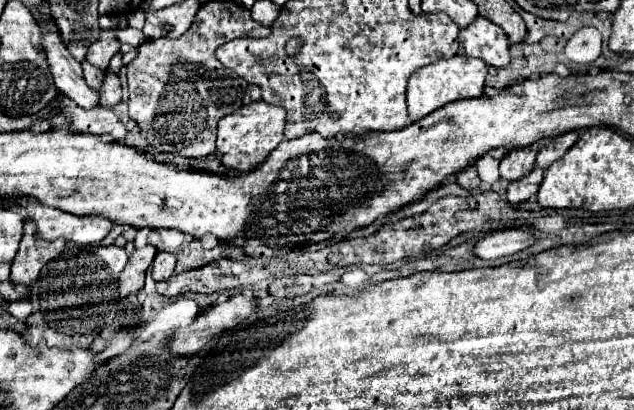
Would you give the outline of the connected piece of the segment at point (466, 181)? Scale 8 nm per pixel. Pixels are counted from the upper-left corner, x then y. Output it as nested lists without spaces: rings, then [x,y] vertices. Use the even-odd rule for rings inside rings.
[[[467,167],[467,169],[463,169],[461,173],[457,173],[457,183],[459,183],[463,189],[467,189],[467,191],[477,189],[479,183],[481,183],[481,179],[479,179],[479,175],[477,175],[477,167]]]

